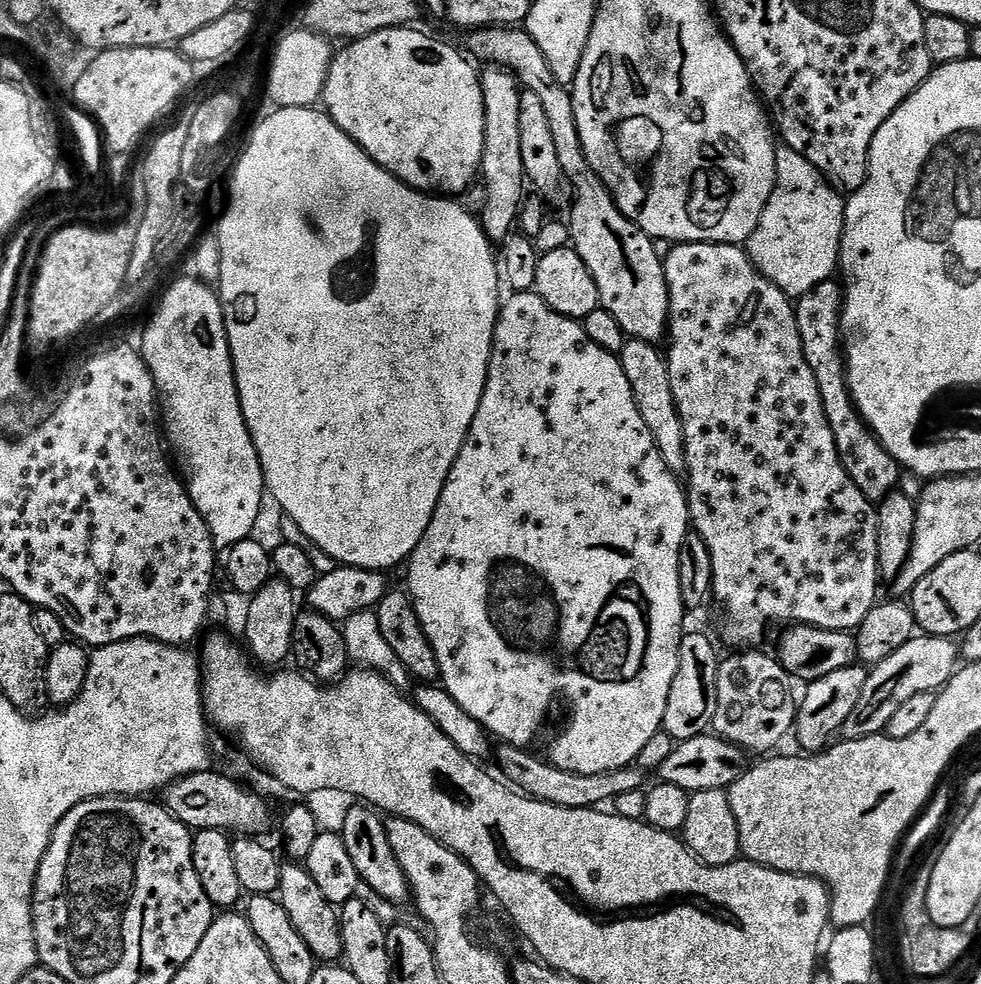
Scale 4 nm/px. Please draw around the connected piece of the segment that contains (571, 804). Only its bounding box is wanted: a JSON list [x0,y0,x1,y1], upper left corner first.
[500,748,645,808]

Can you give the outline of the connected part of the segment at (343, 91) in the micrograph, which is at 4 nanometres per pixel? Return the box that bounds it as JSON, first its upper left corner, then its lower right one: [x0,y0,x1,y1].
[322,26,486,194]

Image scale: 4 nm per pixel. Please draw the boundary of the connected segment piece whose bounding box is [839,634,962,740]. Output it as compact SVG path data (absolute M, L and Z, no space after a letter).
M927 634L913 636L910 642L906 642L906 646L902 646L902 650L894 650L894 654L886 658L886 662L875 665L869 671L862 698L858 698L858 706L854 706L850 718L846 718L846 722L840 727L839 735L846 740L881 735L902 702L914 698L914 694L936 692L943 688L956 673L961 660L960 646L955 639Z

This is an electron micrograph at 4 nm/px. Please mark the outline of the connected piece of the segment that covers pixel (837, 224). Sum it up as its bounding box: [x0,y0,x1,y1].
[746,146,846,298]

